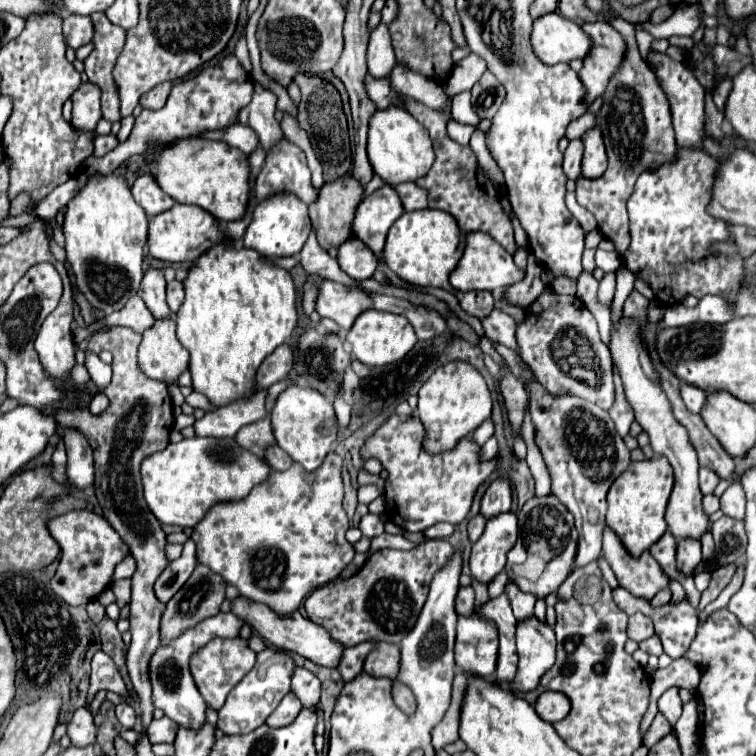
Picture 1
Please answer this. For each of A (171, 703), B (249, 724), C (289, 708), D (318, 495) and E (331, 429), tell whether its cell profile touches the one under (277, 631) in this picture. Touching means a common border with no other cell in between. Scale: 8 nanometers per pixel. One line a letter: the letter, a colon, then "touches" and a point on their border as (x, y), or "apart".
A: touches (238, 616)
B: touches (279, 648)
C: apart
D: touches (269, 607)
E: apart

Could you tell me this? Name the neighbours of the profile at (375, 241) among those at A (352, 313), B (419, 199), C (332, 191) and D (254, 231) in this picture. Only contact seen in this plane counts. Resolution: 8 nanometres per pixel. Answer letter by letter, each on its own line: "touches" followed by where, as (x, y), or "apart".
A: apart
B: touches (398, 196)
C: touches (352, 217)
D: apart

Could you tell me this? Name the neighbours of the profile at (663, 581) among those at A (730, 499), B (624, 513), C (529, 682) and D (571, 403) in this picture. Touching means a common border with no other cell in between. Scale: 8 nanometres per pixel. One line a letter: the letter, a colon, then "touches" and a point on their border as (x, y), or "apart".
A: apart
B: touches (623, 544)
C: apart
D: touches (602, 540)

